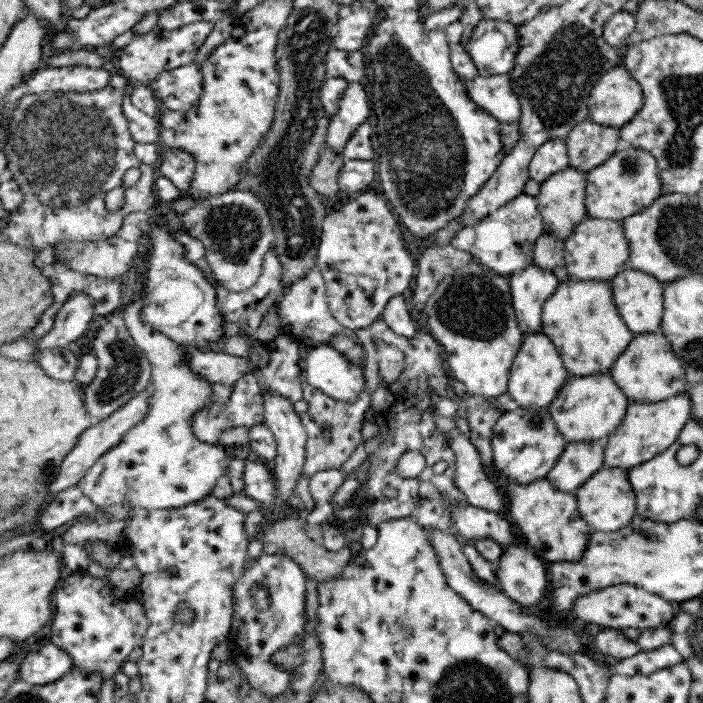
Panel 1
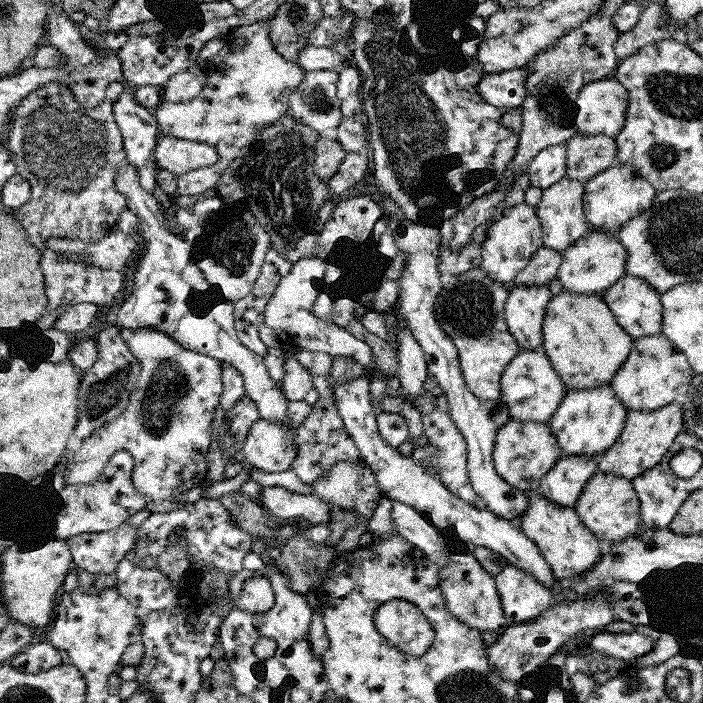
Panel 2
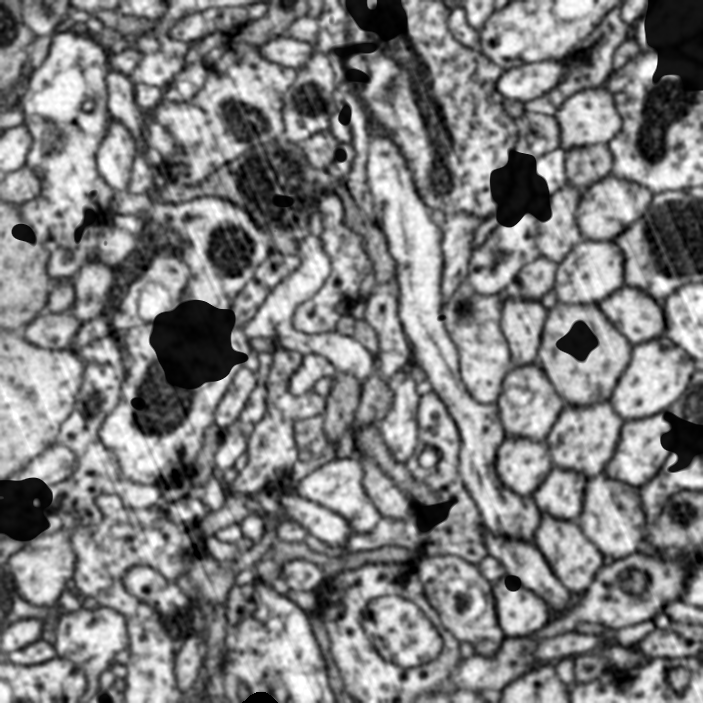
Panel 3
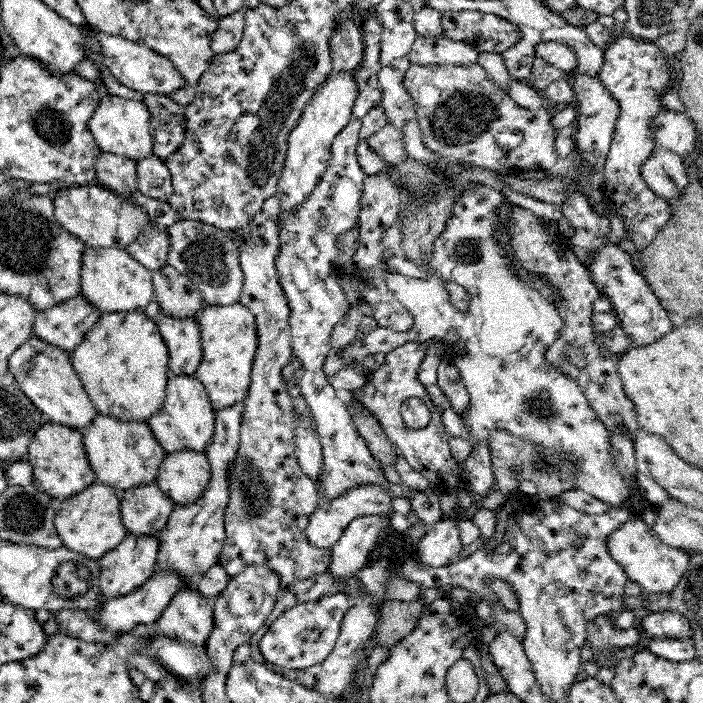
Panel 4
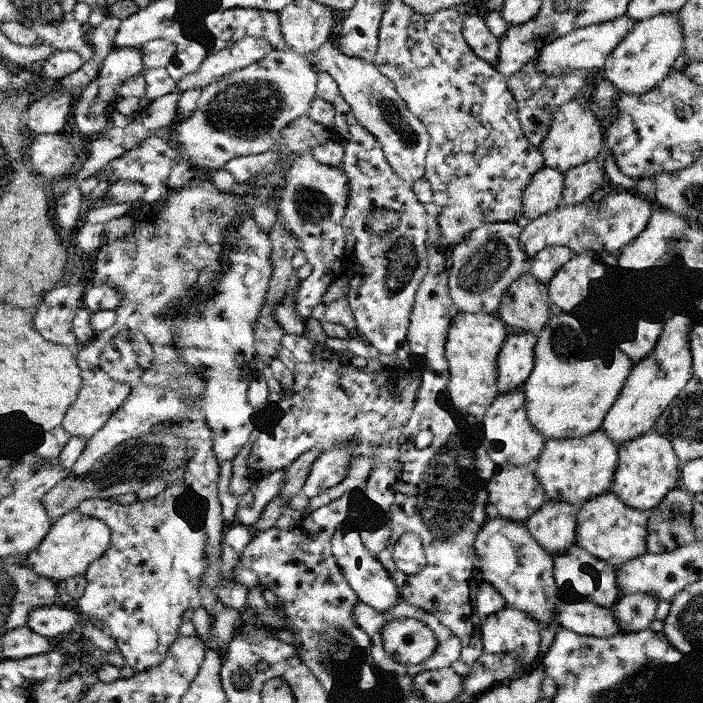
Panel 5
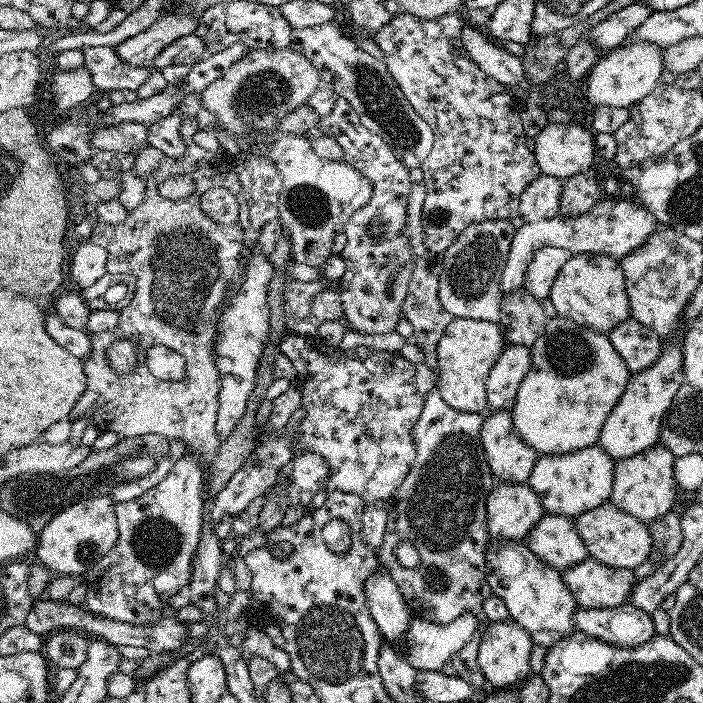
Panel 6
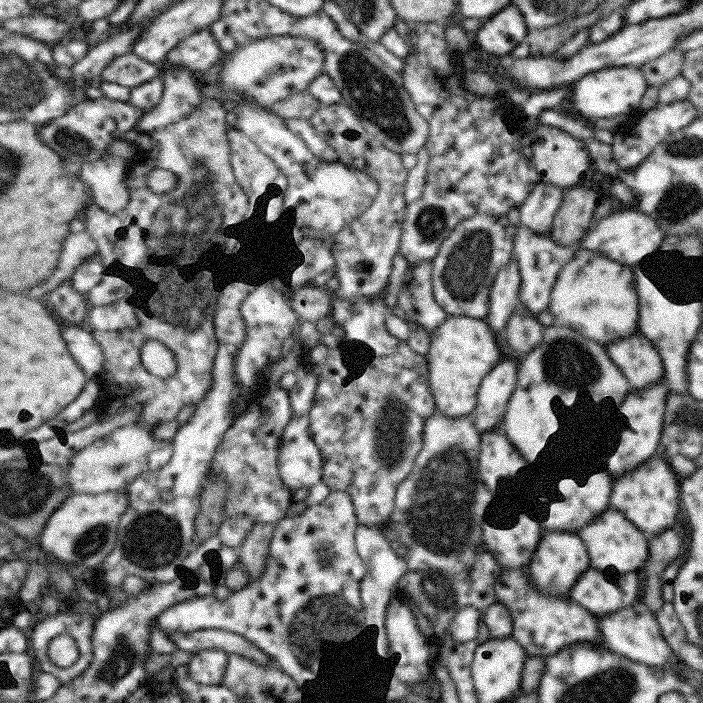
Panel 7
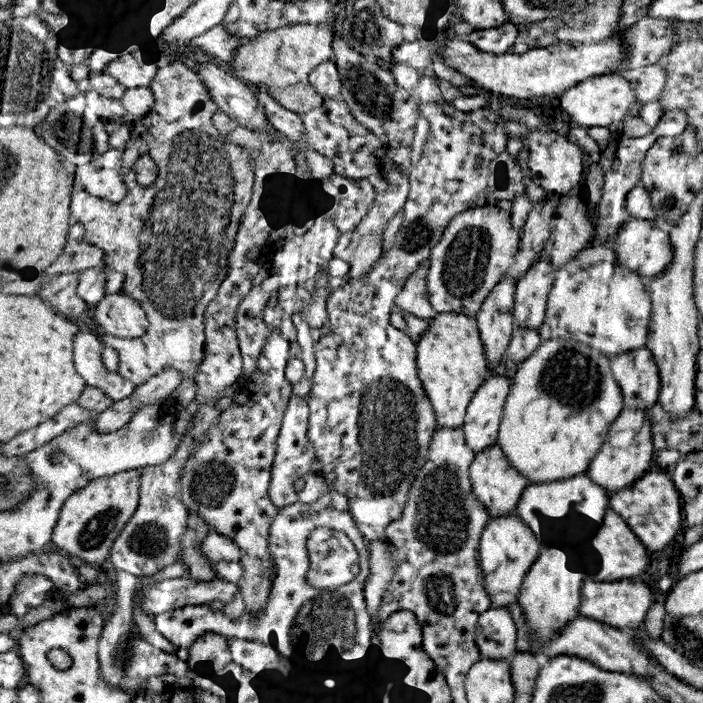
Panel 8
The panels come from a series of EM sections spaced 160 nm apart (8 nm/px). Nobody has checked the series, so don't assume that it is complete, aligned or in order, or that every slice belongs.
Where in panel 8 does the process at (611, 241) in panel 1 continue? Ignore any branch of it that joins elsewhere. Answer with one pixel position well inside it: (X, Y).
(596, 300)

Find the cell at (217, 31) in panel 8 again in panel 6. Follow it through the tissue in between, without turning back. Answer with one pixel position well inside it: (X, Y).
(189, 50)

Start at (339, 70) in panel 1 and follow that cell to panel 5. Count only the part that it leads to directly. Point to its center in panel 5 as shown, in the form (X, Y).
(250, 50)

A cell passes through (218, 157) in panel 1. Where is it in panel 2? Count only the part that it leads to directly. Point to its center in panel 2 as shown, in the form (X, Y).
(249, 84)

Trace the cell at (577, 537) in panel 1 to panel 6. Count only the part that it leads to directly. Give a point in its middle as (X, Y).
(597, 587)

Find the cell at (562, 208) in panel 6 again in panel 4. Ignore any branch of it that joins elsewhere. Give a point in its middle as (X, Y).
(118, 174)

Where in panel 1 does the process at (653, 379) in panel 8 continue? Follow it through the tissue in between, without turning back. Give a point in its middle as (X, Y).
(639, 295)

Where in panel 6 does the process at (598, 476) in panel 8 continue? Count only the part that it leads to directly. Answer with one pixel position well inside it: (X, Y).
(637, 426)

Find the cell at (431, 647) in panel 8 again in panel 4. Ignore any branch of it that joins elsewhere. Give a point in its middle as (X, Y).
(265, 521)

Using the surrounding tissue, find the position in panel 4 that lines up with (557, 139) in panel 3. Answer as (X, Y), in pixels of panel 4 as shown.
(145, 139)

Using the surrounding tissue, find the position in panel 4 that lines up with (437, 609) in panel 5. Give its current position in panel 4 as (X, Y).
(265, 609)

